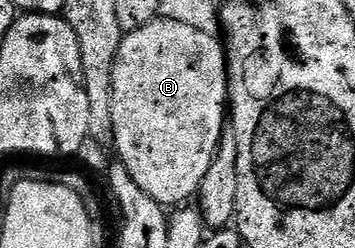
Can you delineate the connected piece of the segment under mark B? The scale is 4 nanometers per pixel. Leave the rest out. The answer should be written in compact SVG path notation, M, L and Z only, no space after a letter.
M157 16L153 22L137 30L125 33L122 44L118 48L118 56L114 60L114 96L112 97L112 111L114 112L114 147L118 153L118 161L130 172L134 184L146 192L160 206L165 208L180 208L197 197L200 193L202 176L206 176L210 168L210 160L214 160L214 152L220 143L222 132L226 128L226 107L228 106L228 60L226 46L217 35L206 35L197 28L190 28L181 21L170 20Z

